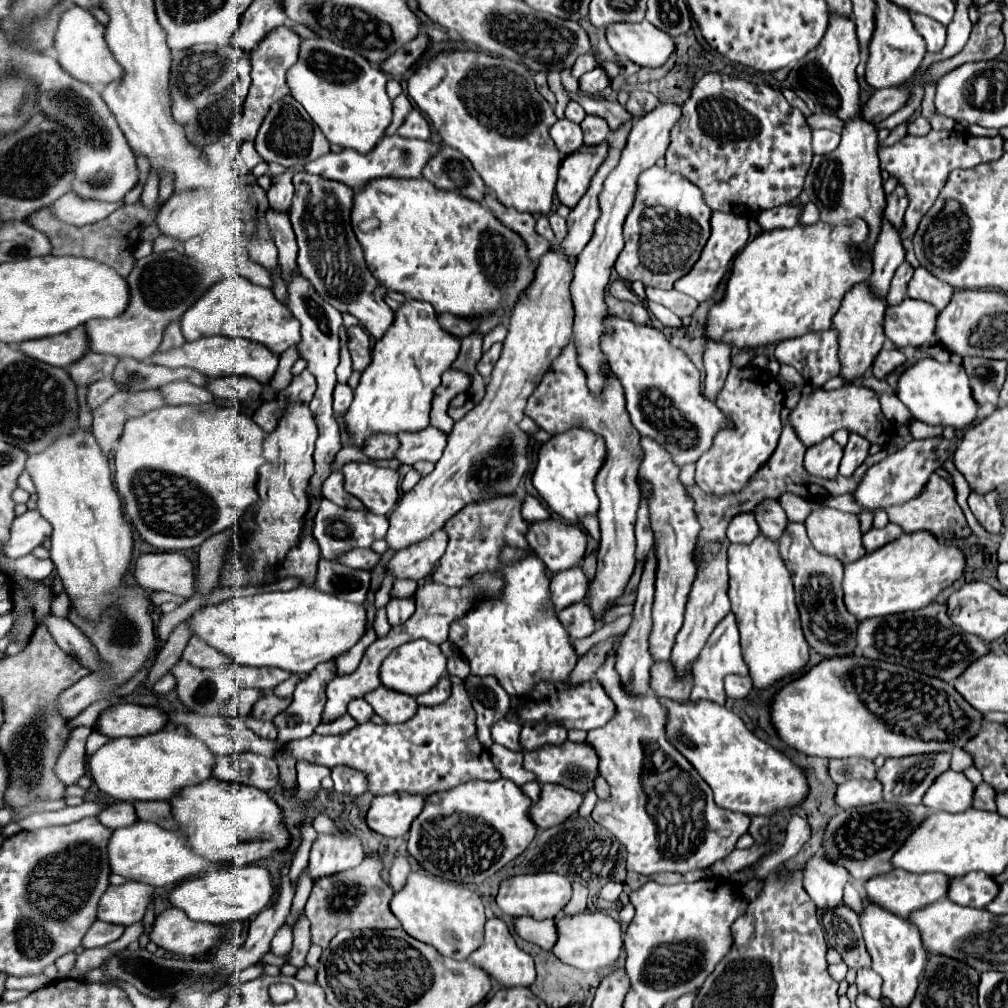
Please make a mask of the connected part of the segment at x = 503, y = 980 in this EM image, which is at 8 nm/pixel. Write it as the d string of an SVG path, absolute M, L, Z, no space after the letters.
M490 918L486 920L486 936L484 942L478 950L472 952L472 962L480 968L484 968L486 972L490 972L490 976L500 982L502 986L510 988L510 986L530 986L534 982L534 960L530 954L526 954L524 950L520 950L508 930L508 926L500 920L500 918Z

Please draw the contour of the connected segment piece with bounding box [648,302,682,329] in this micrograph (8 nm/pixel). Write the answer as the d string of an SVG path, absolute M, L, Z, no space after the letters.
M648 302L648 310L664 324L664 326L668 326L668 328L679 329L682 324L680 324L680 318L674 314L674 312L670 312L668 308L664 308L662 304L656 304L656 302Z

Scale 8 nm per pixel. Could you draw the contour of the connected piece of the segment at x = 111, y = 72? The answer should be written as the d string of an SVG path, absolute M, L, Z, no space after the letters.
M72 6L60 14L60 22L54 34L54 54L60 66L80 82L86 84L110 84L122 76L120 64L114 60L112 52L106 48L104 26L84 8Z

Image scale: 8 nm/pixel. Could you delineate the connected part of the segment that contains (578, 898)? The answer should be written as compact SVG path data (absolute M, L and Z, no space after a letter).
M574 882L574 894L570 898L570 902L564 906L564 914L580 914L586 910L586 904L588 904L588 888Z

